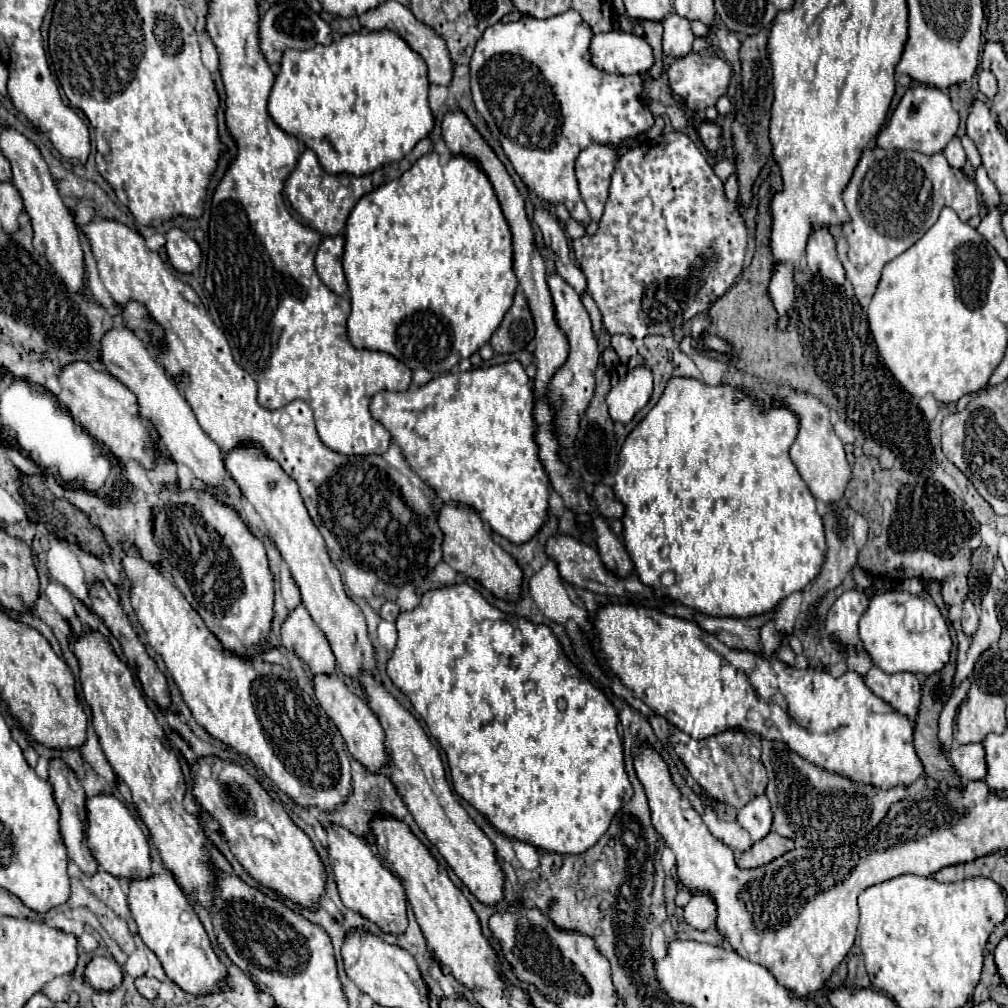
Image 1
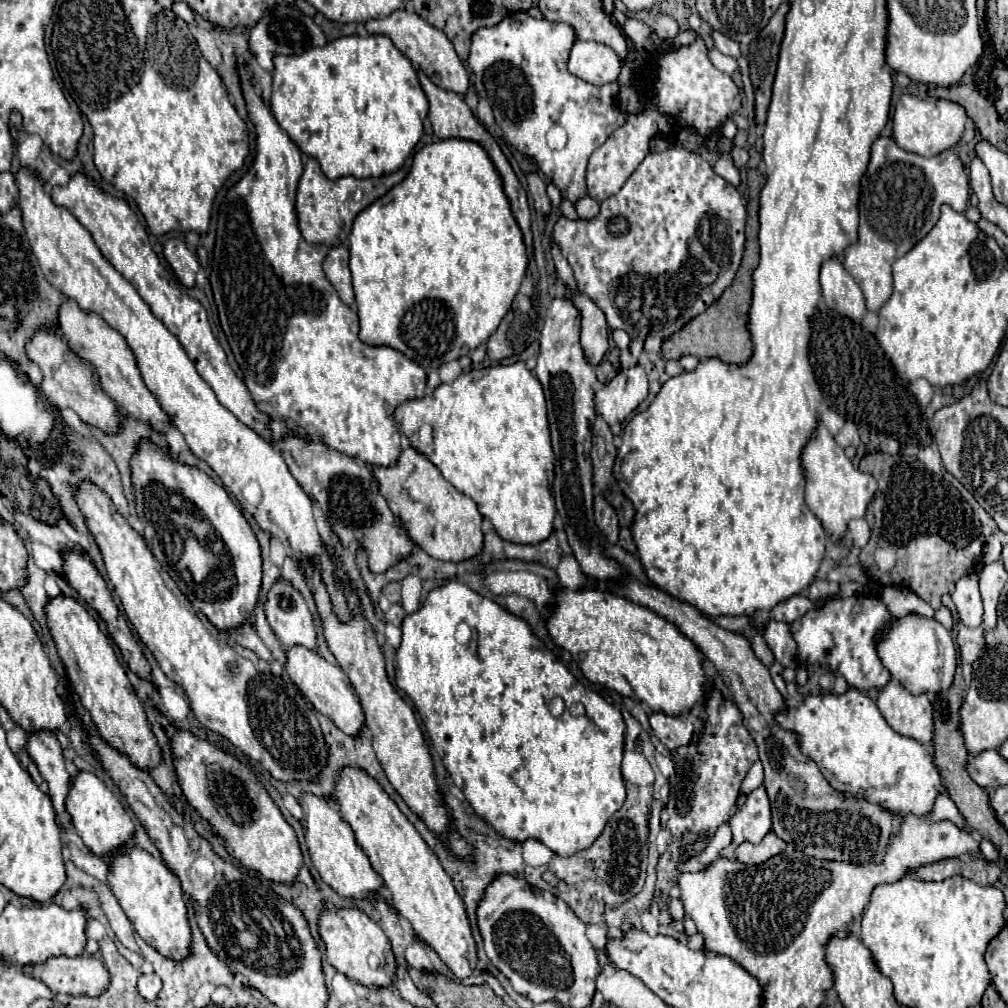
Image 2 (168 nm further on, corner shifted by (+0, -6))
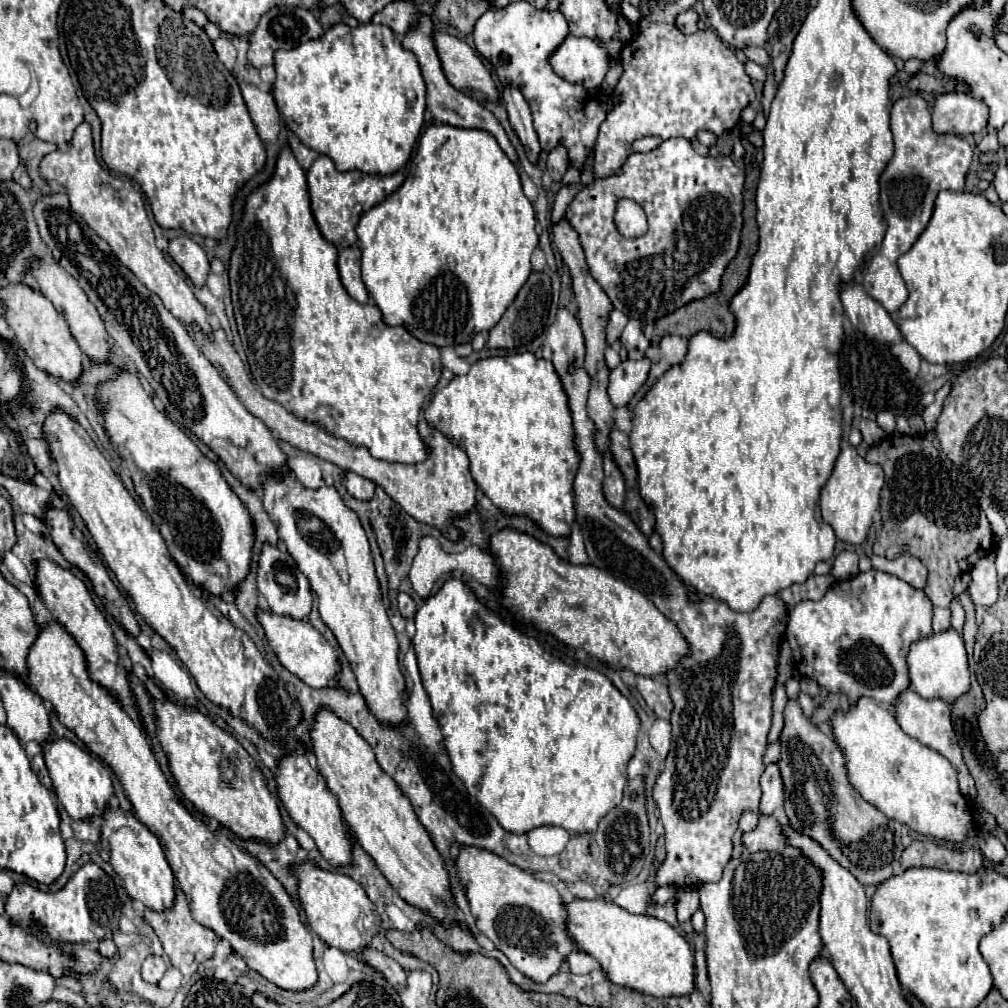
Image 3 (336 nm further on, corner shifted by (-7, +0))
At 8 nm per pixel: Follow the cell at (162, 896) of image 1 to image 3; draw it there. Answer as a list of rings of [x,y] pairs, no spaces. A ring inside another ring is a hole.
[[[109,807],[101,819],[101,837],[109,841],[109,863],[125,881],[127,893],[149,909],[167,909],[167,905],[171,905],[171,897],[175,897],[175,877],[155,833],[121,807]]]

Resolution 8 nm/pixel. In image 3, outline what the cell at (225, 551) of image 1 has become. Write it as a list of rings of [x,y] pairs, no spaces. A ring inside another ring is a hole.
[[[121,371],[117,379],[107,379],[97,387],[99,407],[103,411],[103,427],[111,443],[115,443],[117,453],[125,459],[127,469],[133,473],[135,493],[141,497],[145,509],[149,511],[155,527],[163,535],[171,557],[177,561],[183,573],[207,589],[211,595],[221,595],[223,591],[233,591],[247,575],[251,563],[253,547],[253,525],[245,505],[231,491],[223,479],[219,467],[207,459],[199,447],[163,413],[159,411],[151,397],[145,393],[139,375]]]

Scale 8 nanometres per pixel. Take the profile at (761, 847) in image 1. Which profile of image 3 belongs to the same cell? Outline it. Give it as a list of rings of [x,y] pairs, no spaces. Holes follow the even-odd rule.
[[[759,815],[759,823],[753,831],[743,835],[743,845],[755,851],[779,851],[787,845],[783,837],[783,829],[773,815]]]

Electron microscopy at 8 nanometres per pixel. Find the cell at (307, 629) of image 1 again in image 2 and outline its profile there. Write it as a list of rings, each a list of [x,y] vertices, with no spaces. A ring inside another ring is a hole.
[[[286,581],[274,583],[266,601],[266,619],[282,645],[302,645],[318,651],[314,619],[304,597]]]

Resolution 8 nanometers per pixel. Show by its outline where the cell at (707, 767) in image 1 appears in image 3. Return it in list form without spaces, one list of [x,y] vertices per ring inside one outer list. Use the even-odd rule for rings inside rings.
[[[637,675],[637,691],[649,705],[649,709],[655,711],[657,717],[669,719],[671,715],[671,695],[667,693],[667,685],[663,679],[657,677],[643,677]]]

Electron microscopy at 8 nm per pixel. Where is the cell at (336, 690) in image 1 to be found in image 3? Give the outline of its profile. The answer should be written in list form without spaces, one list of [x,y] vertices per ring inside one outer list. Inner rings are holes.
[[[257,609],[257,621],[265,629],[265,637],[285,669],[289,669],[299,679],[303,679],[307,685],[317,687],[317,689],[327,687],[327,685],[331,685],[331,687],[337,685],[337,675],[339,675],[337,653],[309,621],[293,619],[287,615],[277,615],[277,613],[265,611],[265,609]]]

